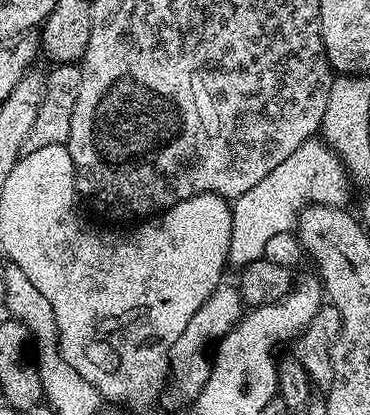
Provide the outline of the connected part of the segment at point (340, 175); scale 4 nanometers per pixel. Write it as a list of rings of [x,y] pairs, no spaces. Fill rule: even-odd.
[[[323,140],[304,142],[274,172],[262,176],[250,192],[242,192],[231,203],[231,238],[228,263],[235,269],[243,269],[254,260],[263,257],[266,243],[281,232],[290,232],[298,221],[301,210],[308,206],[347,207],[350,175],[339,154]]]

